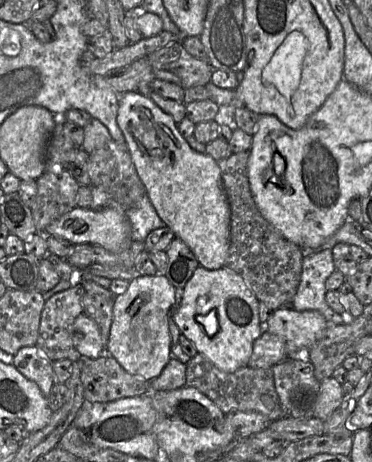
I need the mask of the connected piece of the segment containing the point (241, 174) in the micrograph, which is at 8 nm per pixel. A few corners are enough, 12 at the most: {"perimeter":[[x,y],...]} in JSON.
{"perimeter":[[249,151],[218,161],[231,212],[224,266],[270,314],[289,306],[305,251],[259,212]]}

